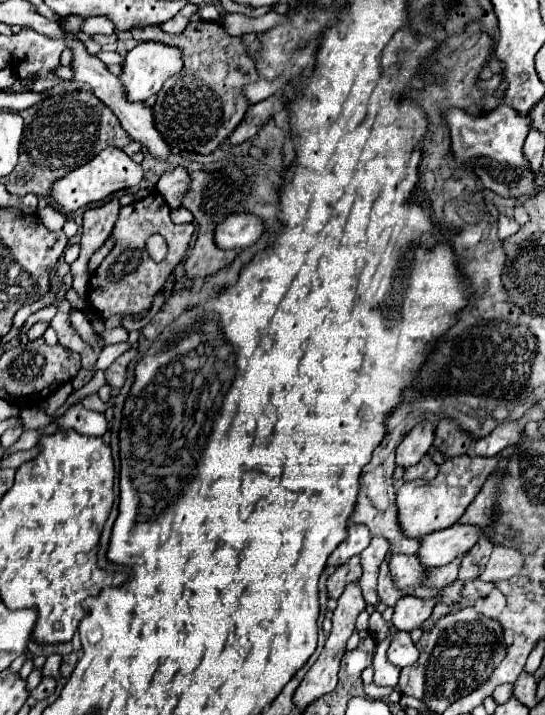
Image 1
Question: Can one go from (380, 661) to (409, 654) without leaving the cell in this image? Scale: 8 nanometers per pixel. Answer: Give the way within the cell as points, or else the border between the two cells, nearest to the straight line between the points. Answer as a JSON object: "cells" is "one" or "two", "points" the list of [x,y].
{"cells":"two","points":[[398,630],[395,631],[395,634],[392,634],[391,642],[388,642],[386,656],[388,664],[391,664],[396,668],[401,668]]}

